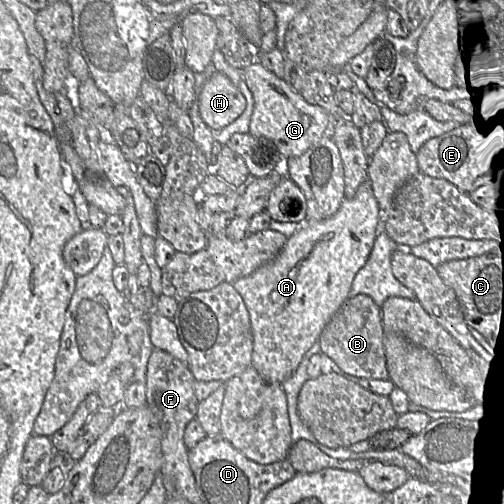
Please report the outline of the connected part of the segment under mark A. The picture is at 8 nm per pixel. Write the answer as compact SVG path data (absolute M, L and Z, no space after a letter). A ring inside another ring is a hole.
M367 179L362 183L355 196L352 199L344 199L338 211L332 216L318 220L315 222L301 222L303 226L294 235L288 238L286 244L283 246L278 255L271 261L260 266L251 274L237 279L233 286L236 291L241 295L243 301L247 307L250 316L251 329L253 334L253 351L252 351L252 363L251 366L257 370L257 372L271 383L282 384L287 380L292 373L296 370L300 364L304 354L318 341L321 333L323 332L326 325L340 309L340 307L349 298L349 293L352 287L352 283L357 272L367 262L371 250L374 245L374 241L378 232L380 231L382 224L382 213L380 211L378 202L374 196L371 183Z

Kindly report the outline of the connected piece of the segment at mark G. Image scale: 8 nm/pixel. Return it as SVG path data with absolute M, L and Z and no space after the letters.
M253 62L244 68L242 76L254 100L249 134L273 141L286 159L303 154L331 131L331 118L325 109L309 104L300 92L295 91L283 78L278 78L259 62Z

